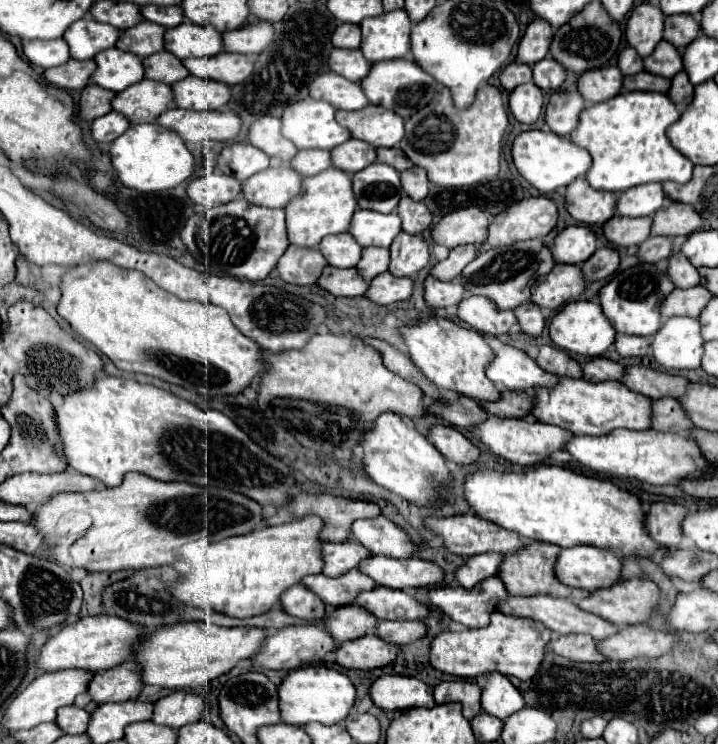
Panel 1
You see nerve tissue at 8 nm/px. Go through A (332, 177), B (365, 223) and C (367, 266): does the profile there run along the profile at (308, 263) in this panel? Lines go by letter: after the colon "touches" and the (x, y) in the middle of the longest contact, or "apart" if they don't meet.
A: touches (304, 246)
B: apart
C: apart

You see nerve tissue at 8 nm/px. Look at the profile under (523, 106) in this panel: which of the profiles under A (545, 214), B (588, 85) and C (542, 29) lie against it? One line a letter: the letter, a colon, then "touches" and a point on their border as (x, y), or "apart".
A: apart
B: apart
C: apart

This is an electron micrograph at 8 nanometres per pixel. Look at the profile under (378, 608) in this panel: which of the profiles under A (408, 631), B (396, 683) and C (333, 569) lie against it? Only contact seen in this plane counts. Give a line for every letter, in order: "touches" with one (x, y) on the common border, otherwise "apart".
A: touches (400, 620)
B: apart
C: apart

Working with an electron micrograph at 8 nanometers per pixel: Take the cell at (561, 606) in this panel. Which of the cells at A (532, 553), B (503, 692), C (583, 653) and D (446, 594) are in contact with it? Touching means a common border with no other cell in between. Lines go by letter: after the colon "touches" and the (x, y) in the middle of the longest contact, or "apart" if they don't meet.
A: touches (543, 594)
B: apart
C: touches (577, 632)
D: touches (499, 601)

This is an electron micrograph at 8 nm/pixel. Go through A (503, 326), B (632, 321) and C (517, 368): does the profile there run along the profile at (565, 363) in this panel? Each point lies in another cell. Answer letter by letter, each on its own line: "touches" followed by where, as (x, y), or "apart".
A: apart
B: apart
C: touches (545, 370)

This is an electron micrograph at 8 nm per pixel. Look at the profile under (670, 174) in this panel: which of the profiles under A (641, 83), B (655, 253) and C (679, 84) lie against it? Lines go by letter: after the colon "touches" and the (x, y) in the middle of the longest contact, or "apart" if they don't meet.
A: touches (645, 90)
B: apart
C: touches (673, 102)

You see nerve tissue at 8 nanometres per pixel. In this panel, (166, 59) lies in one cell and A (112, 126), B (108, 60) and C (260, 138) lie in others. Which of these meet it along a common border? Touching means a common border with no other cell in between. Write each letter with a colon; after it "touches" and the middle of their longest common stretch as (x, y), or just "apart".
A: apart
B: touches (143, 67)
C: apart

